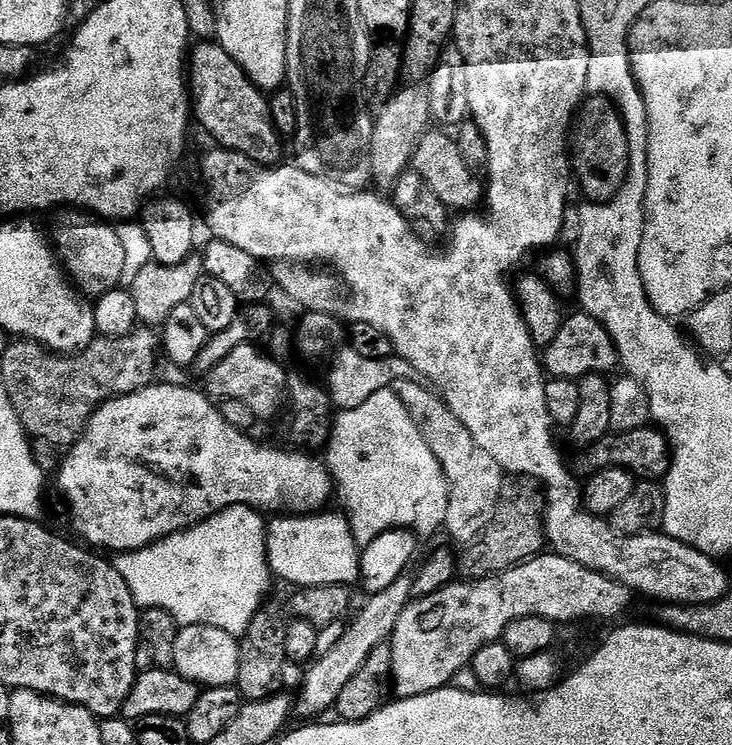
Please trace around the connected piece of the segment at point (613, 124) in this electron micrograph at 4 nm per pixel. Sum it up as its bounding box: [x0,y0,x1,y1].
[570,95,633,204]

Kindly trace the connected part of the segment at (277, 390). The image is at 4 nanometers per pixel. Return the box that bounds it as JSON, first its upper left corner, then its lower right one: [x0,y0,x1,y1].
[206,344,286,421]

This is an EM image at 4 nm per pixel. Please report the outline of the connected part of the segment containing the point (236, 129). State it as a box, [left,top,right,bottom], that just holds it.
[186,42,285,168]

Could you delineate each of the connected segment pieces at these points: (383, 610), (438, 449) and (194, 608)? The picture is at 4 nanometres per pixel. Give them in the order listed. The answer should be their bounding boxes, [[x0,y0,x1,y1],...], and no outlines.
[[294,575,412,722],[394,378,506,546],[114,504,274,638]]

